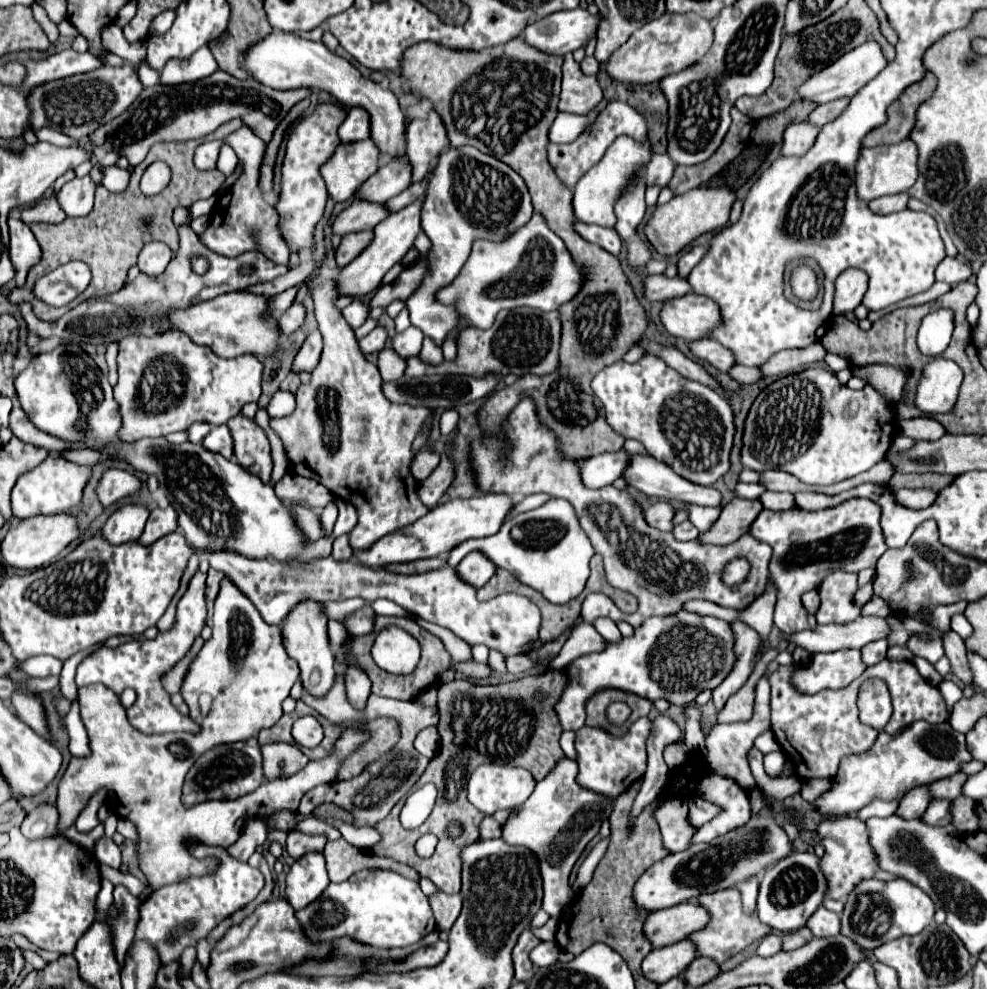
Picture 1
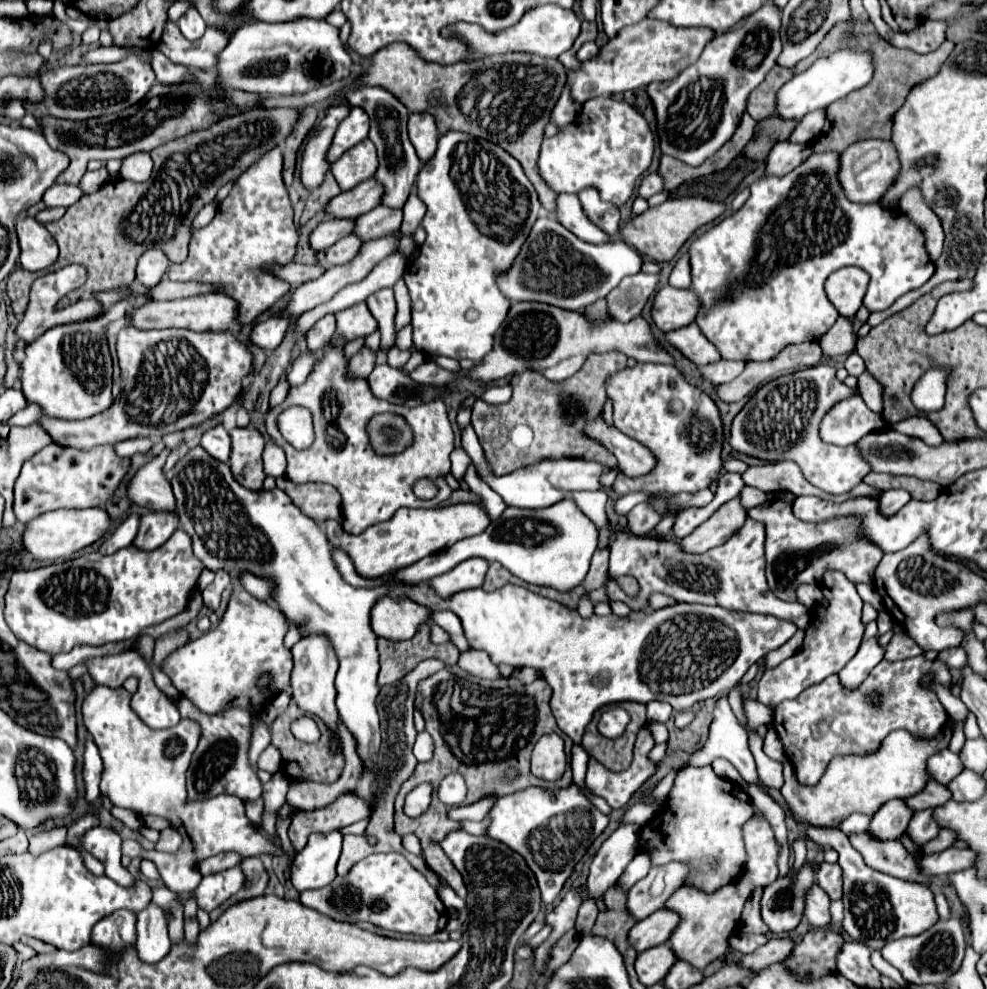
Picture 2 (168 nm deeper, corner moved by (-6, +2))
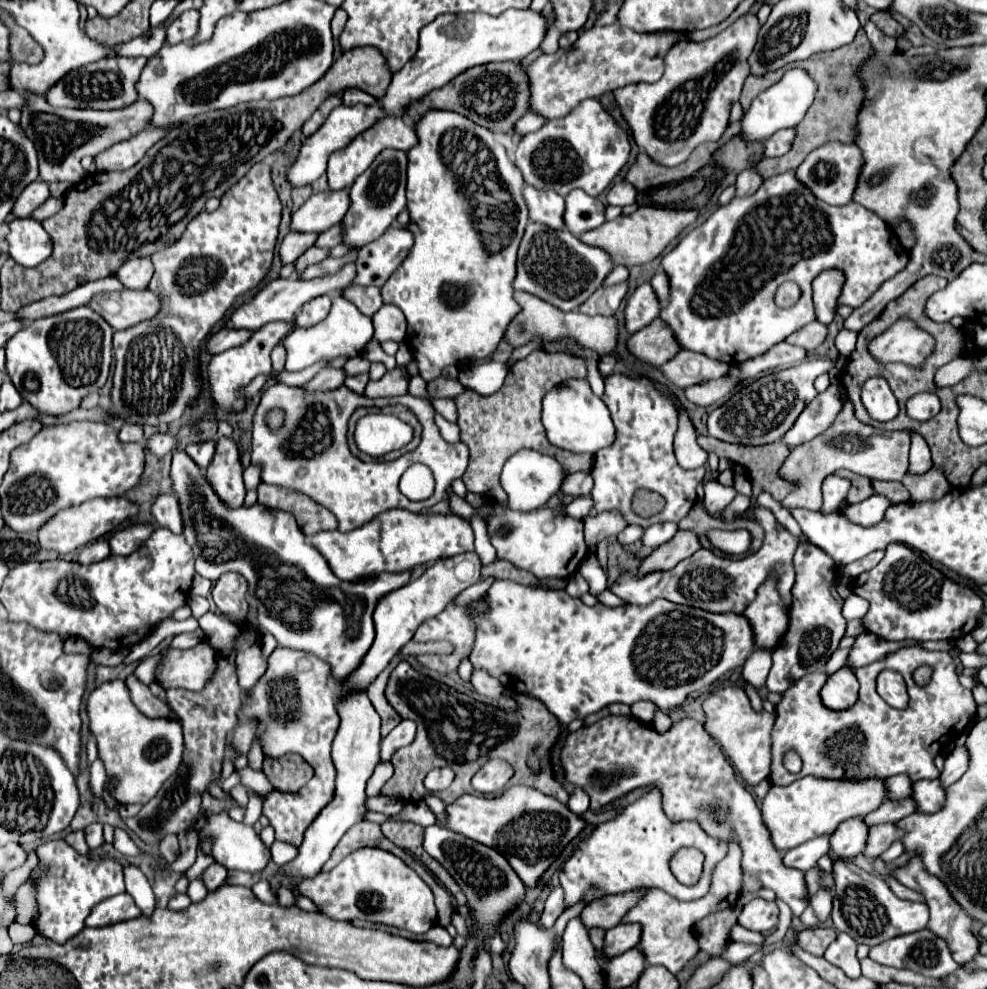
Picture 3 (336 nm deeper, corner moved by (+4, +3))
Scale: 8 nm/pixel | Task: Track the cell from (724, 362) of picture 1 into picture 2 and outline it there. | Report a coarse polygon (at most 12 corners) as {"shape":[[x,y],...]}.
{"shape":[[696,323],[666,341],[698,367],[716,363],[718,349]]}

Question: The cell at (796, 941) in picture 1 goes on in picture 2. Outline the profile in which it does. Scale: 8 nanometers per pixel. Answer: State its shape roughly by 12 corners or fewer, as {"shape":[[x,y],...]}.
{"shape":[[770,939],[738,965],[760,971],[782,961],[794,949],[790,939]]}

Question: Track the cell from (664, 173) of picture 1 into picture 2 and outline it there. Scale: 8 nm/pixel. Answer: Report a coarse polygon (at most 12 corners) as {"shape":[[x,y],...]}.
{"shape":[[650,173],[640,181],[636,197],[648,199],[664,189],[662,177]]}

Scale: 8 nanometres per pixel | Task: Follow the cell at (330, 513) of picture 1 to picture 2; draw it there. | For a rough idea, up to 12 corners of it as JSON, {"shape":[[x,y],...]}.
{"shape":[[474,503],[402,507],[350,535],[326,521],[358,575],[380,579],[490,525]]}

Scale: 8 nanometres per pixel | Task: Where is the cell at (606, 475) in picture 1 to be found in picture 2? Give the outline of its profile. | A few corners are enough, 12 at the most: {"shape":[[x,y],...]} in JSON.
{"shape":[[472,425],[462,447],[512,507],[544,509],[572,491],[600,489],[604,465],[542,459],[500,479]]}

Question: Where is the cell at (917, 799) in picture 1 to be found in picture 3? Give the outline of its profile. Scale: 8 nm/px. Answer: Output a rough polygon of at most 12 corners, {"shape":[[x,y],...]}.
{"shape":[[862,816],[842,822],[832,834],[832,856],[862,854],[870,828]]}

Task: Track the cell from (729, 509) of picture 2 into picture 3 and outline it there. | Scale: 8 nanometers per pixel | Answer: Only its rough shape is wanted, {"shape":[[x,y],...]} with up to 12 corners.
{"shape":[[678,530],[672,542],[644,558],[638,574],[672,570],[700,550],[692,530]]}

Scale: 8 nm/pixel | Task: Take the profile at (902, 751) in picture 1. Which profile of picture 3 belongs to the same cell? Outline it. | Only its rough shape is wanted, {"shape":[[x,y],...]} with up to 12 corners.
{"shape":[[804,776],[772,786],[762,820],[796,848],[888,800],[886,782]]}

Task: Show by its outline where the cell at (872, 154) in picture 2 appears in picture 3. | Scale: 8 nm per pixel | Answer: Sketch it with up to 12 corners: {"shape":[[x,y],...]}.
{"shape":[[828,142],[796,174],[832,206],[852,202],[864,158]]}

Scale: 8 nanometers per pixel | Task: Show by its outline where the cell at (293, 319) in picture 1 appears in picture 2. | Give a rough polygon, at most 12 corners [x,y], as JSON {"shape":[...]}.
{"shape":[[270,317],[256,323],[250,343],[274,351],[288,331],[290,321]]}

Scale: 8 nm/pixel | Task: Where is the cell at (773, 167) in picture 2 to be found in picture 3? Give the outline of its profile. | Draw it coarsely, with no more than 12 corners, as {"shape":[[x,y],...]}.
{"shape":[[756,166],[742,170],[736,180],[736,196],[750,196],[764,178]]}

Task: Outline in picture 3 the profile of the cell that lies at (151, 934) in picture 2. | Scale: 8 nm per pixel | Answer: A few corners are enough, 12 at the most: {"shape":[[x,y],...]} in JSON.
{"shape":[[126,866],[126,892],[142,916],[156,908],[150,882],[136,866]]}

